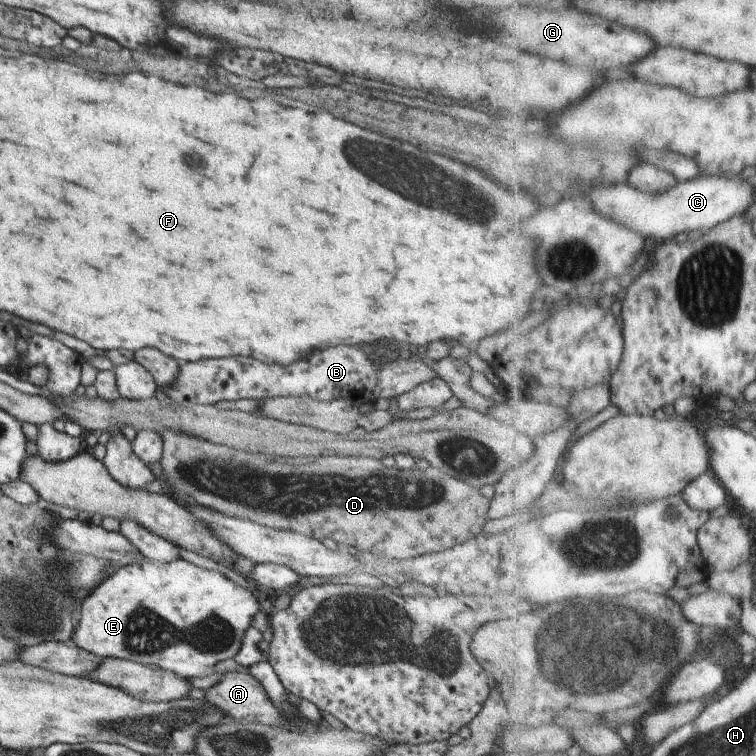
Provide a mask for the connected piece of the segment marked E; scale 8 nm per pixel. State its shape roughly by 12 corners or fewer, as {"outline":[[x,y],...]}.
{"outline":[[183,559],[117,569],[69,642],[186,679],[237,654],[254,593]]}

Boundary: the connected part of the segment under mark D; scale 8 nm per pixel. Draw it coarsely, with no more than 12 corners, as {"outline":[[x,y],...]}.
{"outline":[[171,430],[197,504],[395,561],[479,535],[488,495],[430,466],[248,453]]}

